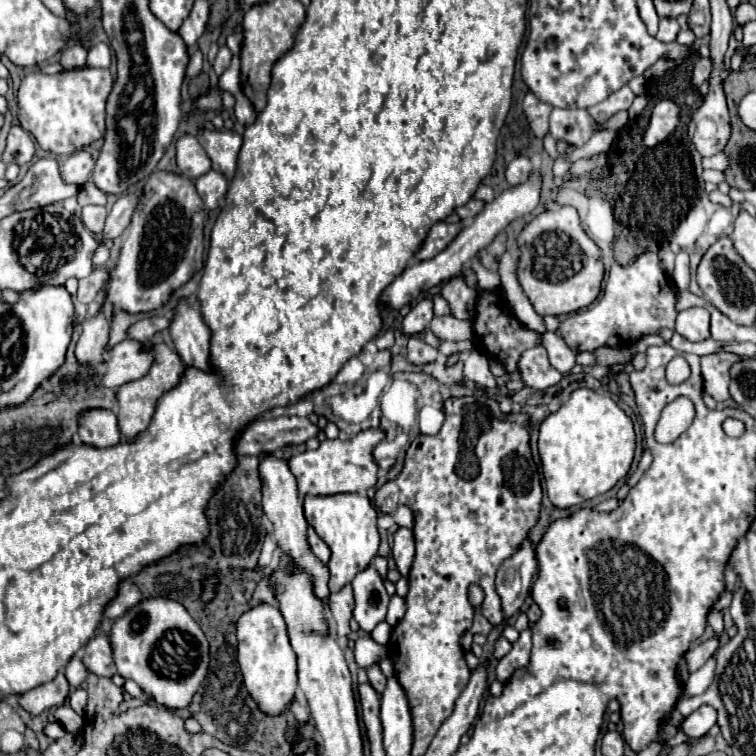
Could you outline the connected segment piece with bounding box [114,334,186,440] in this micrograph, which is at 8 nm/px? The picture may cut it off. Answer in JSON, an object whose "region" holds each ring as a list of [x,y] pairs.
{"region":[[[156,334],[150,342],[154,344],[154,350],[156,350],[156,358],[154,358],[150,372],[140,380],[120,386],[120,390],[118,390],[118,402],[116,402],[114,412],[118,416],[120,432],[126,440],[136,440],[136,436],[140,436],[140,432],[144,432],[144,428],[148,428],[148,424],[152,422],[152,412],[156,410],[156,400],[160,400],[160,396],[164,392],[168,392],[176,384],[180,384],[180,376],[184,376],[184,368],[186,368],[184,362],[180,360],[180,356],[172,350],[172,346],[164,342],[162,334]]]}

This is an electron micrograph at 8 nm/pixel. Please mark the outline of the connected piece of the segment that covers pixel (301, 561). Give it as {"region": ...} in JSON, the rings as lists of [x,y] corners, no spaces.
{"region":[[[268,454],[260,458],[260,480],[262,480],[262,508],[266,512],[266,516],[270,518],[270,522],[274,524],[274,534],[278,540],[280,550],[302,570],[306,570],[312,580],[314,580],[314,592],[320,600],[328,598],[328,568],[310,552],[308,542],[306,542],[306,518],[304,518],[304,510],[302,510],[302,502],[298,498],[298,490],[296,490],[296,478],[294,474],[288,470],[288,462],[280,456]]]}

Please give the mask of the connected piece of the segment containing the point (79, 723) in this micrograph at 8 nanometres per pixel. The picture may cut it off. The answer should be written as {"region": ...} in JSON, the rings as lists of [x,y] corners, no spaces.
{"region":[[[60,706],[56,710],[56,720],[68,730],[68,732],[78,732],[84,726],[84,718],[76,714],[70,706]]]}

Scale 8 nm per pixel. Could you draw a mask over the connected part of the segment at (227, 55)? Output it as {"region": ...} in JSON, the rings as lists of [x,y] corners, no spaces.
{"region":[[[222,46],[220,52],[218,52],[218,56],[216,56],[216,62],[214,62],[214,70],[216,70],[218,76],[230,66],[230,60],[232,60],[232,52],[226,46]]]}

